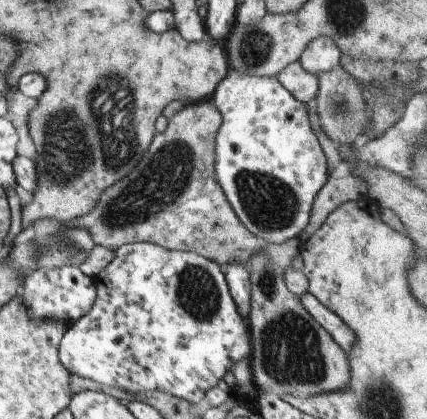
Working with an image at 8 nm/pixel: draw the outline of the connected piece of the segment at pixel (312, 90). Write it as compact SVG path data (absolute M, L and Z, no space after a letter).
M298 60L286 65L275 78L290 95L294 96L294 99L304 104L311 103L316 95L317 76L306 73Z

